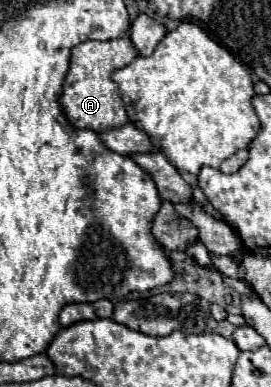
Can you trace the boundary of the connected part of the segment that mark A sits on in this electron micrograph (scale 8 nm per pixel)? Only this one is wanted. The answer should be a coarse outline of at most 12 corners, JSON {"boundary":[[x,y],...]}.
{"boundary":[[127,36],[71,50],[61,106],[75,128],[131,122],[117,68],[137,50]]}

